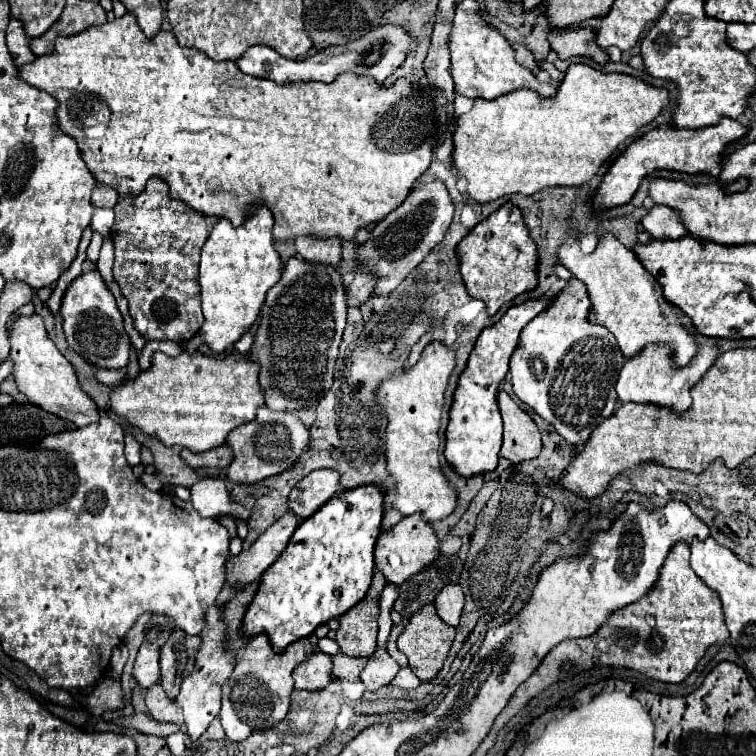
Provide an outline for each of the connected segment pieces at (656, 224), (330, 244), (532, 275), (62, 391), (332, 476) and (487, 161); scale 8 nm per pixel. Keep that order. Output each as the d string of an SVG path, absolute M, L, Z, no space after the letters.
M654 204L650 208L650 212L642 218L642 226L646 228L646 232L650 232L650 236L682 238L688 234L680 216L676 216L676 212L672 212L668 206L660 204Z
M300 236L294 240L298 256L310 264L330 264L338 268L342 260L340 242L336 238L332 240L320 240L314 236Z
M506 202L494 214L490 214L484 222L474 226L474 230L460 242L458 256L460 256L460 272L464 278L464 284L470 292L470 296L486 302L488 316L494 316L504 304L508 304L510 300L514 300L516 296L520 296L524 292L534 290L538 284L536 242L530 238L530 232L528 232L528 228L520 216L520 208L516 208L512 202Z
M18 316L12 322L10 332L10 356L14 360L14 378L22 394L28 396L32 404L38 404L42 410L56 414L58 418L74 422L78 428L98 422L98 406L96 402L78 386L74 366L60 354L60 350L48 340L44 332L44 324L40 324L40 316Z
M336 470L310 472L290 496L290 510L300 518L310 518L322 504L326 504L340 488L340 474Z
M570 64L556 96L544 98L528 88L514 90L494 100L476 100L472 110L462 114L454 130L452 162L458 176L466 176L468 194L476 202L490 202L506 194L530 196L554 186L580 186L590 180L610 154L642 126L650 124L668 104L668 92L654 88L626 74L604 74L588 64Z

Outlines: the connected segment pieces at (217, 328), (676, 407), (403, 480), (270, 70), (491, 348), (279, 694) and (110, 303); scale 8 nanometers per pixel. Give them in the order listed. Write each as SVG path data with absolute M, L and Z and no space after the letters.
M266 206L256 208L244 224L234 228L226 218L220 218L208 234L200 260L200 300L204 312L204 342L214 354L222 354L256 322L264 304L266 292L280 280L282 260L274 250L272 240L274 218Z
M700 342L700 352L688 368L668 368L668 352L664 352L664 348L648 348L648 352L644 352L644 356L636 356L636 360L626 360L626 364L620 372L620 378L616 382L618 402L620 404L624 404L624 402L654 404L654 406L668 408L676 414L682 414L692 404L690 388L704 376L704 372L712 366L716 356L718 356L716 342L714 344Z
M430 342L416 366L410 370L404 370L400 376L392 376L382 382L376 398L380 406L388 414L388 428L386 428L386 460L388 460L388 472L398 480L398 494L394 500L396 510L400 510L404 516L420 512L426 520L436 522L446 518L454 512L458 504L458 492L456 488L444 478L440 454L438 454L438 432L440 432L440 420L442 420L442 406L444 406L444 390L448 386L448 378L454 372L456 366L456 352L442 342Z
M382 24L374 26L366 36L360 40L336 46L336 48L326 48L314 56L308 56L306 60L292 60L280 56L276 50L254 44L250 46L238 60L238 68L242 68L246 74L256 76L256 78L268 78L274 82L310 82L310 80L320 80L320 82L334 82L334 78L342 72L356 72L362 76L374 76L378 84L382 84L404 60L410 52L414 52L418 46L418 40L408 34L402 26L392 26L392 24Z
M550 298L528 300L520 306L508 308L508 312L494 324L482 330L476 346L470 354L468 366L458 380L454 392L454 404L450 408L450 422L446 430L446 460L454 466L460 476L474 476L492 472L498 466L500 446L502 446L502 418L498 410L498 390L508 374L508 362L516 344L520 340L522 328L536 318L544 308L548 308Z
M258 634L248 642L242 652L240 664L236 664L230 680L224 684L220 724L230 742L246 740L256 730L268 730L286 716L290 694L294 690L292 672L314 652L318 652L318 646L314 646L308 638L290 644L282 654L276 654L272 650L266 634Z
M92 270L80 274L66 290L60 308L64 320L64 334L68 344L90 364L98 368L126 368L130 360L130 336L124 330L122 314L112 292L106 288L102 276Z

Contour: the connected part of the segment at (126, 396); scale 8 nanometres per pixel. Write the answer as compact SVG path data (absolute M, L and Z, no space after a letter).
M158 352L152 360L152 368L140 372L136 380L126 380L122 386L112 388L110 406L112 412L168 446L204 452L222 446L234 428L252 422L256 410L264 406L258 370L260 366L248 360L248 356L236 360L232 354L190 356L182 352L176 358L168 358Z

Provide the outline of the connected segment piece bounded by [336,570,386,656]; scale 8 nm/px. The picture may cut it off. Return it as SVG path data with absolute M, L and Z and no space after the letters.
M374 572L370 590L366 596L344 616L340 616L340 628L336 630L336 642L346 656L372 656L376 650L378 634L378 598L386 578L382 572Z

